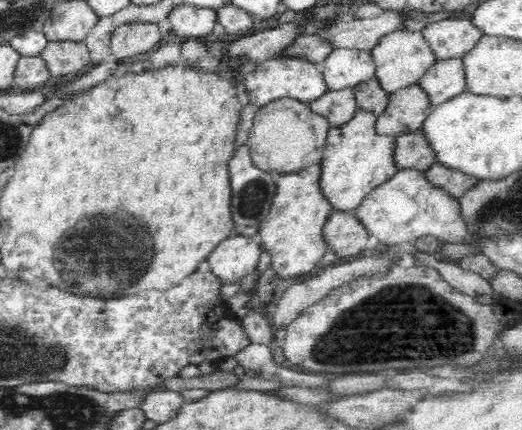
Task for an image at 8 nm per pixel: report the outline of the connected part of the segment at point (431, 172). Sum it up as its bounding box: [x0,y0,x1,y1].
[425,162,480,198]

